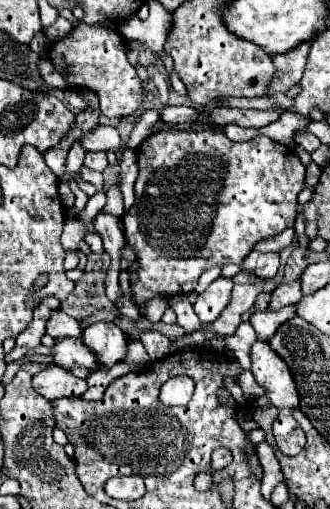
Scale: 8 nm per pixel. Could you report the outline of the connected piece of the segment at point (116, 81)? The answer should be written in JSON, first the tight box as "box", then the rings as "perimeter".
{"box":[50,23,144,117],"perimeter":[[[82,23],[50,47],[50,59],[70,85],[86,87],[98,95],[102,115],[126,117],[138,111],[144,99],[144,89],[136,75],[136,69],[126,59],[124,39],[112,29],[108,31],[102,25]]]}

